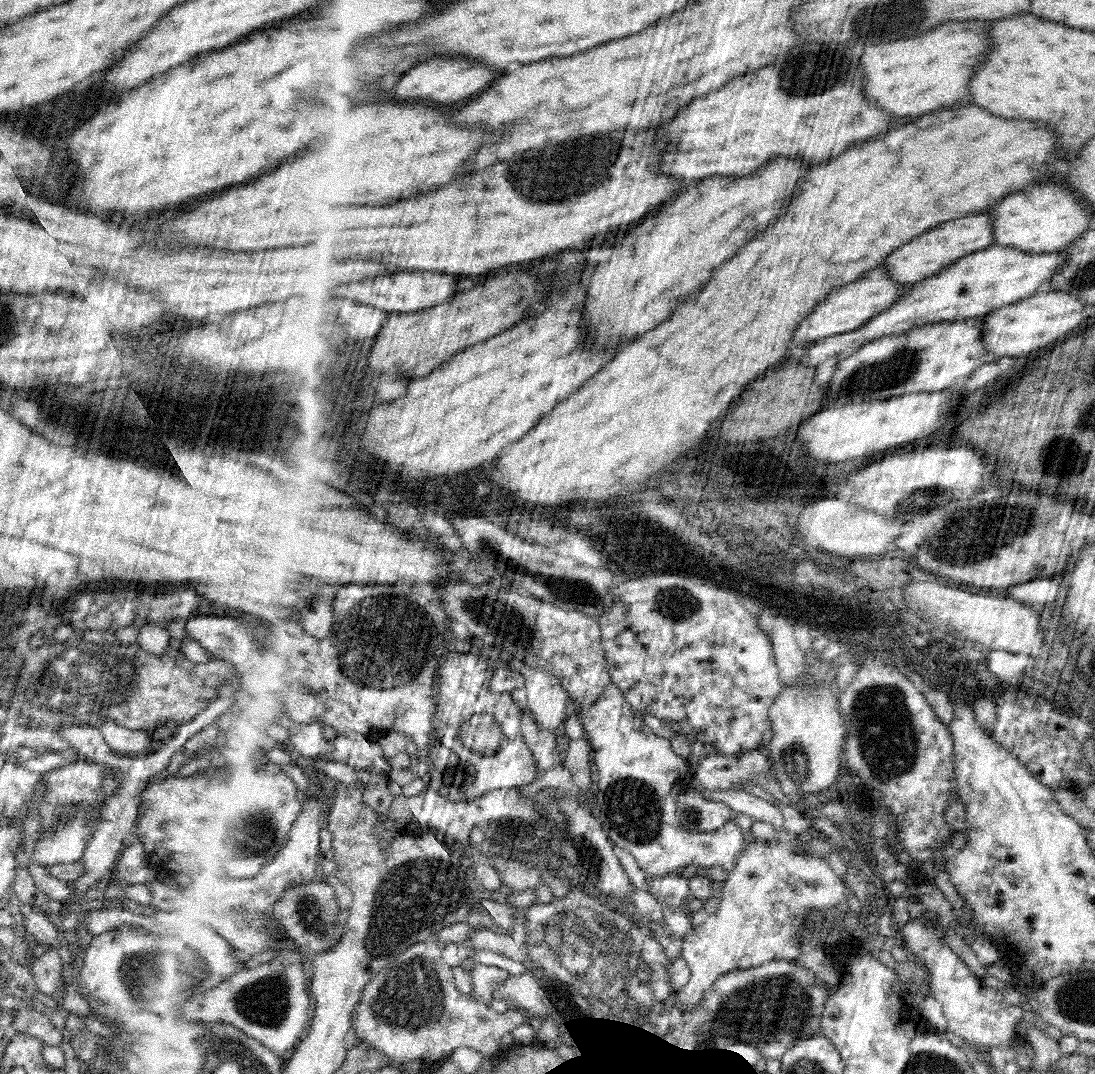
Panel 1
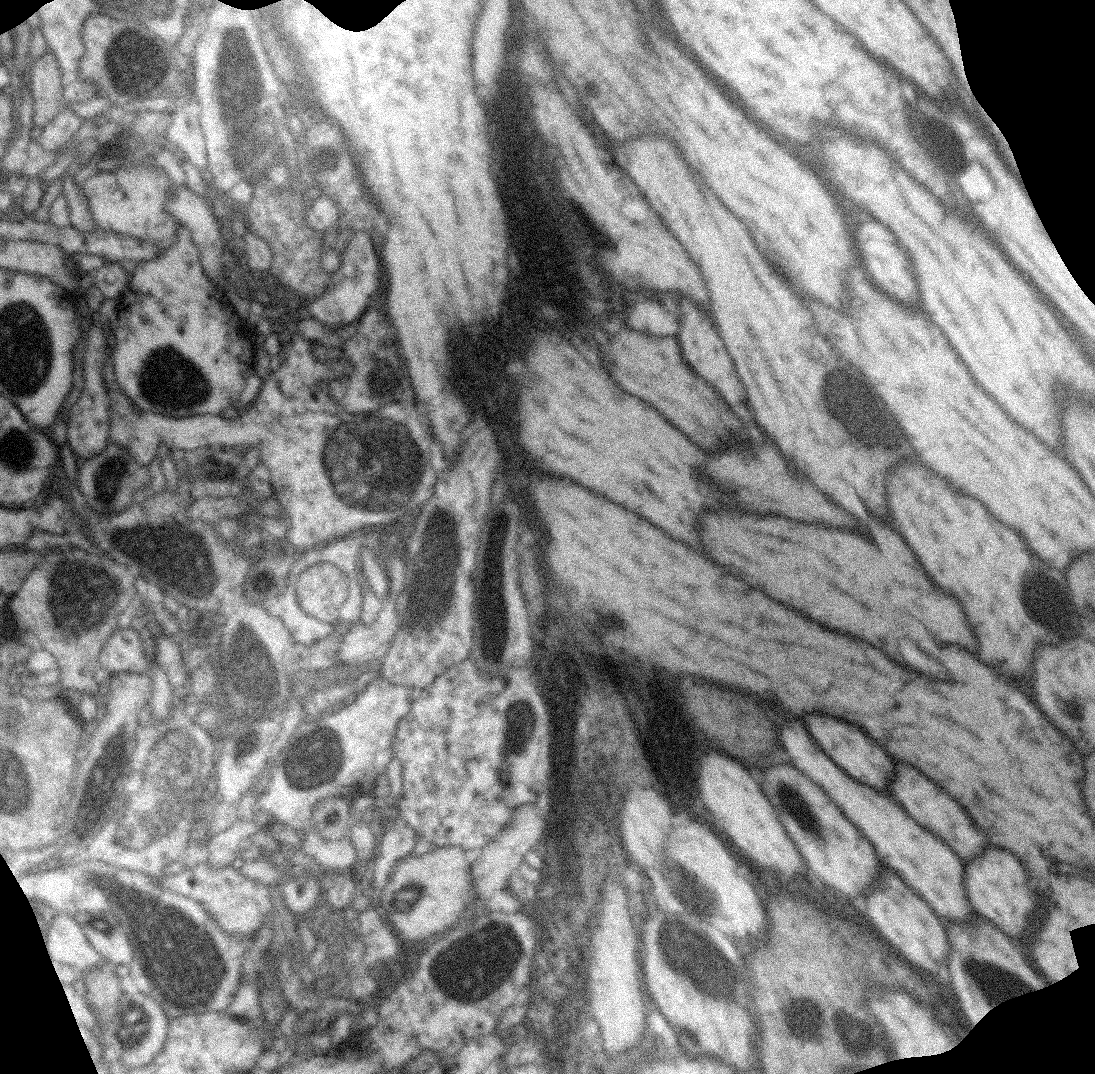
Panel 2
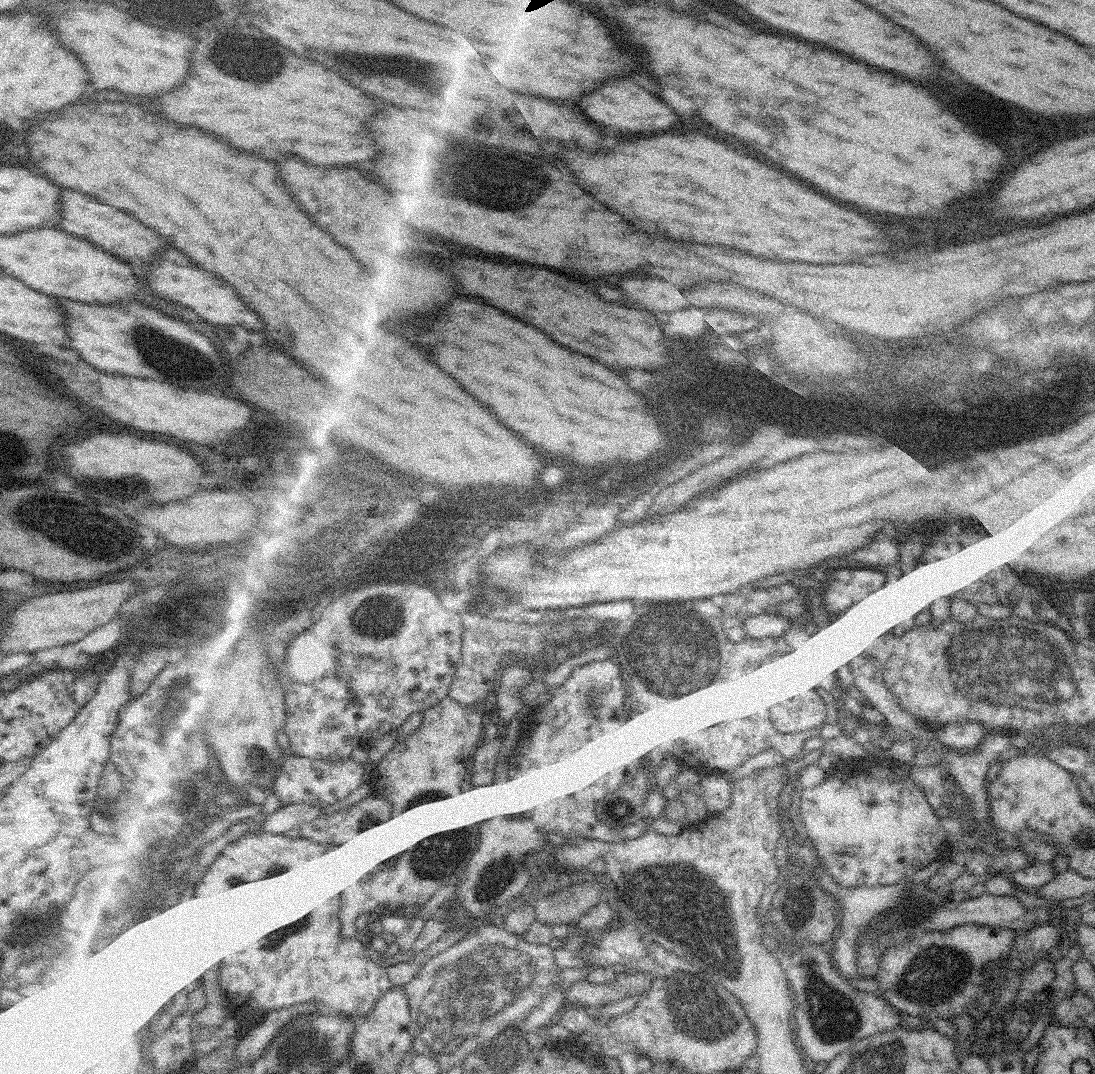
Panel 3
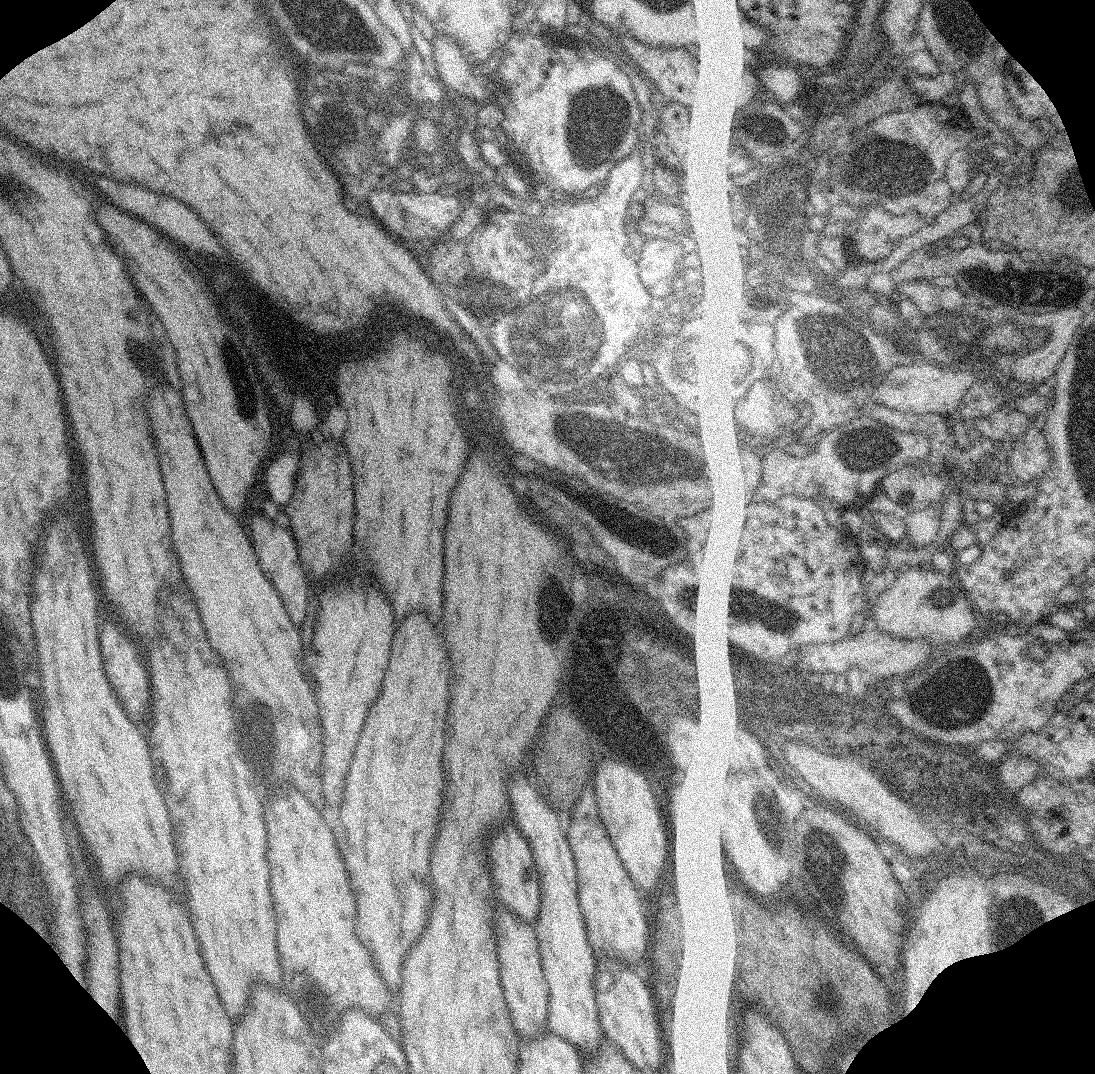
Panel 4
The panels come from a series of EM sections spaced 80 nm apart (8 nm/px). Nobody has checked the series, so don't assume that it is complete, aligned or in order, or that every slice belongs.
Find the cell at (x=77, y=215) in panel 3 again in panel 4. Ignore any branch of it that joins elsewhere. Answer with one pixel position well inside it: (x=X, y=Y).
(x=523, y=981)

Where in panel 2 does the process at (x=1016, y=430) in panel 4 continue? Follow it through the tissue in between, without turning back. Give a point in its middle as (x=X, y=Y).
(x=223, y=849)

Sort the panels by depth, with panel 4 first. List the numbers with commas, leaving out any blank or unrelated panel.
4, 2, 1, 3

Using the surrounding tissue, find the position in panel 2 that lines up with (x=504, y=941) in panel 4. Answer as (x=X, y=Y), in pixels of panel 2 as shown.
(x=902, y=761)

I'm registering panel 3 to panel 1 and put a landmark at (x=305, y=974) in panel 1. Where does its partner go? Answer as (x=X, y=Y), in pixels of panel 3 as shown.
(x=795, y=988)

